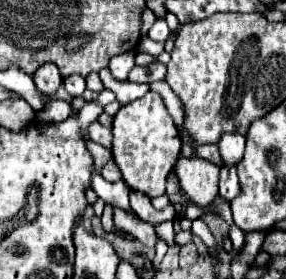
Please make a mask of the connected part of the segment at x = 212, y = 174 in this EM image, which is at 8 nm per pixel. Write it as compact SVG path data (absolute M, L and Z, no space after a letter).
M197 155L179 157L175 165L175 173L179 177L181 189L199 207L207 207L211 199L217 195L219 171L221 171L219 165L205 161Z

